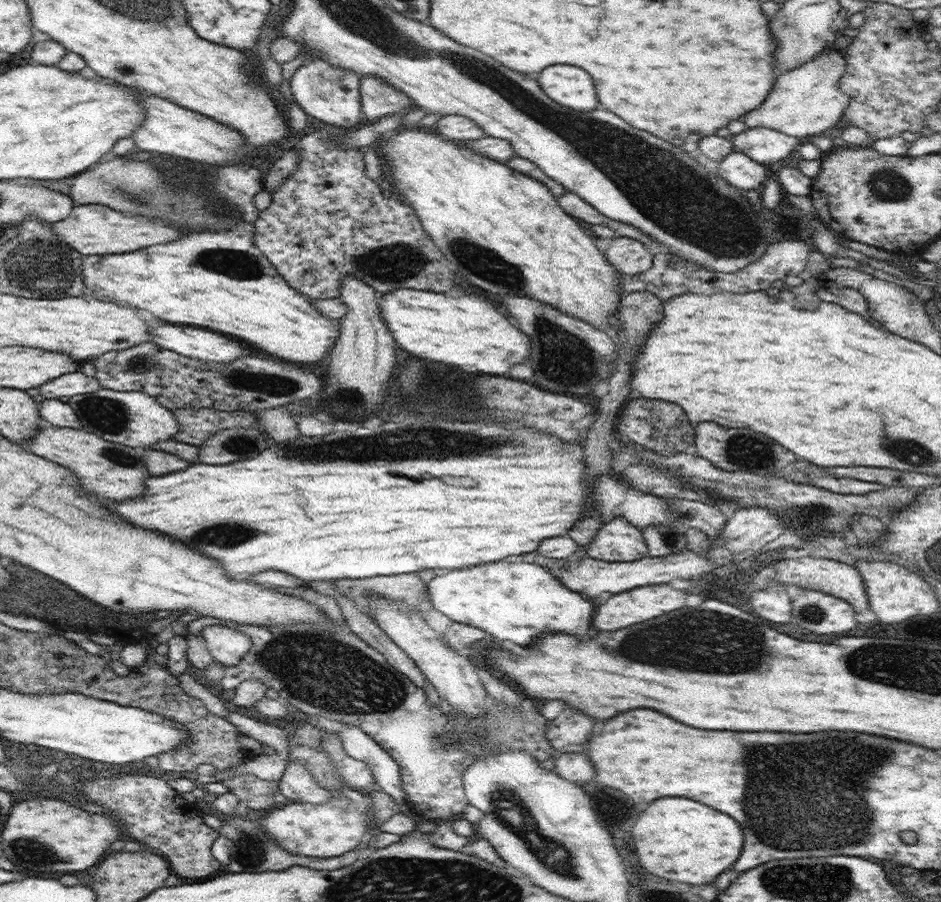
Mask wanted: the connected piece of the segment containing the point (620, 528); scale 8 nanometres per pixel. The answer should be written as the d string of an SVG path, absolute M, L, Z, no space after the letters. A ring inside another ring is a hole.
M616 518L600 528L598 536L588 546L588 554L596 560L608 562L632 562L649 557L642 532L622 518Z

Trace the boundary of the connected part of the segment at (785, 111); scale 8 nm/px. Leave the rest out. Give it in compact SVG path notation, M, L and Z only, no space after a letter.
M835 48L822 51L815 60L778 76L764 104L745 115L742 121L750 128L771 128L799 139L820 136L820 132L836 126L848 107L848 95L840 88L840 80L844 74L843 55Z

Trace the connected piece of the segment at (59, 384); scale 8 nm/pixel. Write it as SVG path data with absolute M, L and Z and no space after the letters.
M81 370L62 374L60 378L48 380L39 386L40 394L46 399L57 399L59 396L76 396L96 392L101 387L96 377L86 376Z

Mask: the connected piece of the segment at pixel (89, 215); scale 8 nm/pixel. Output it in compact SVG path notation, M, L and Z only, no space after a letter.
M104 204L75 205L71 213L51 226L56 235L69 247L82 255L105 255L122 252L134 252L138 248L146 248L152 244L166 244L180 238L176 228L154 224L145 216L132 215L117 211Z

